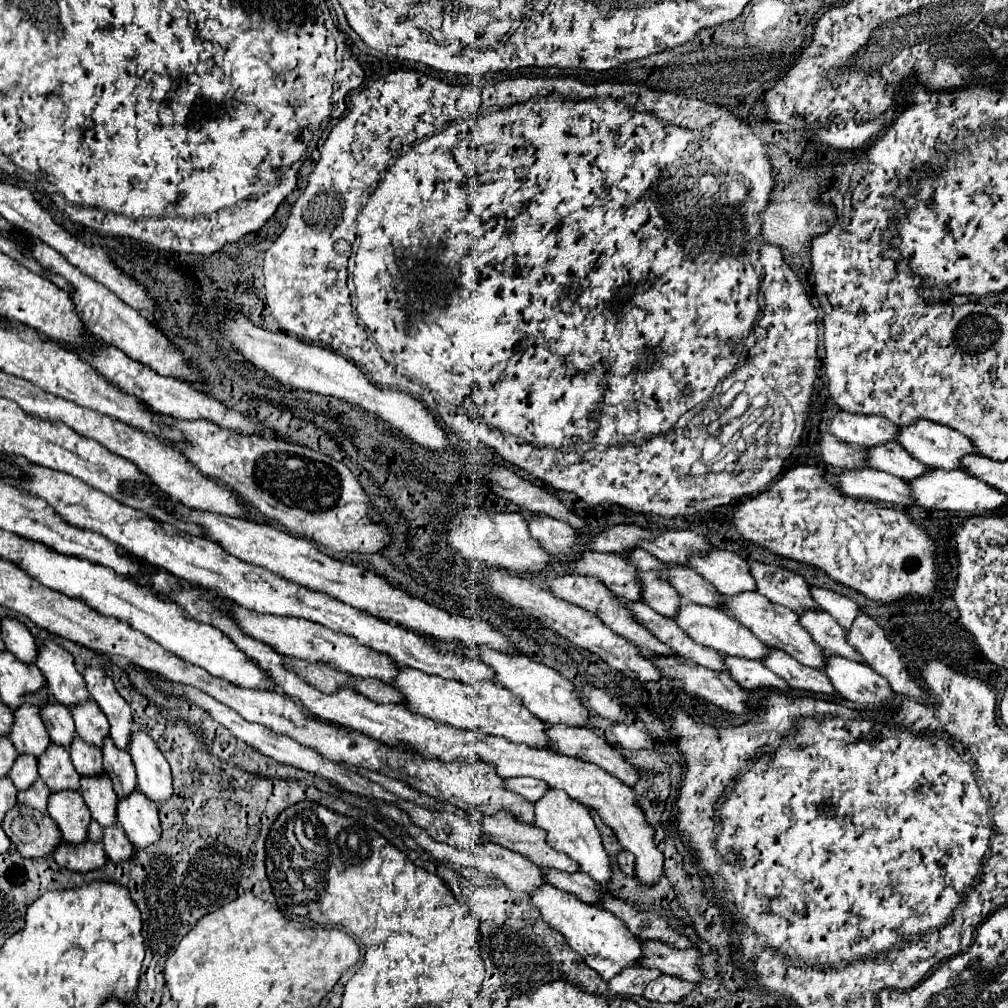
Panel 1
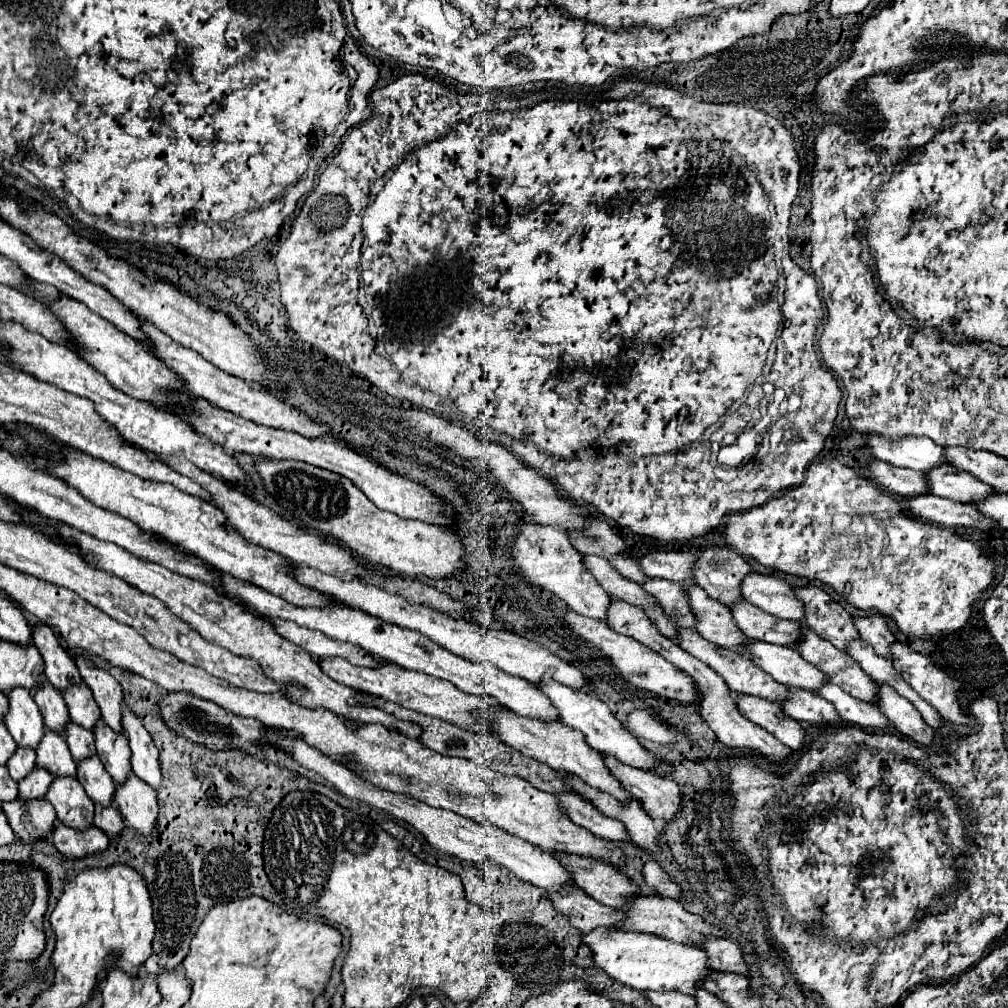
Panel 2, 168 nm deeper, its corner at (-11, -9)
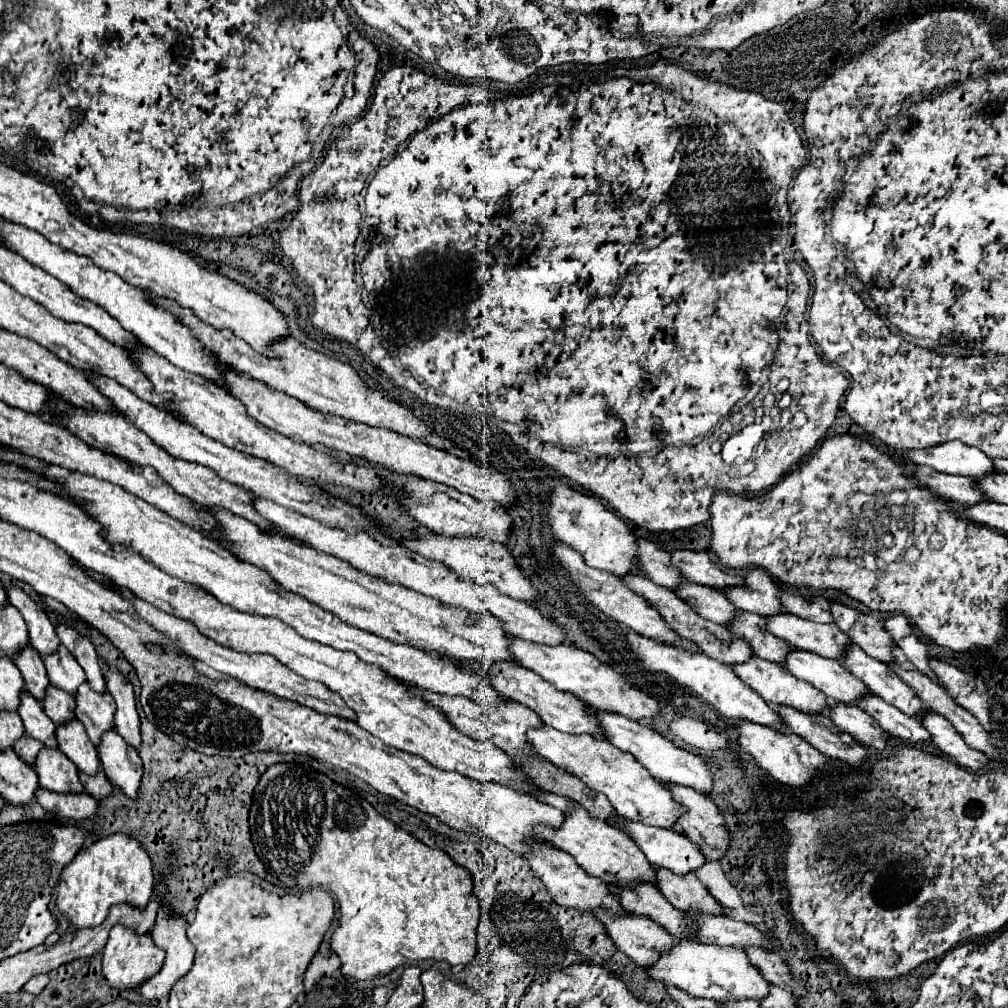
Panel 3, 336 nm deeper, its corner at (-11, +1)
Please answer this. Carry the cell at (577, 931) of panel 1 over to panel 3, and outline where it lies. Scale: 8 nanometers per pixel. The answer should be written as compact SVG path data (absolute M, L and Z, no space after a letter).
M681 940L673 950L659 958L659 962L647 968L649 976L665 984L687 990L697 998L711 998L717 1002L725 1000L763 1000L769 994L769 982L749 962L747 954L739 948L719 948L701 944L699 940Z

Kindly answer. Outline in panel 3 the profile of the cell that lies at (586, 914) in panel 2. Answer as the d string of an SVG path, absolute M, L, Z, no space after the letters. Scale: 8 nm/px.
M605 910L595 912L595 916L605 924L607 934L615 942L615 946L639 966L655 962L655 958L659 958L663 950L671 950L673 946L675 938L661 926L657 926L651 918L637 914L611 916Z

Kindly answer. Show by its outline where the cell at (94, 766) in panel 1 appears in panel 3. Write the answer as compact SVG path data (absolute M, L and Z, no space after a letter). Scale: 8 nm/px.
M47 686L47 694L43 698L43 710L53 722L67 722L75 718L73 714L75 708L75 698L67 694L65 690L59 690L57 686Z

